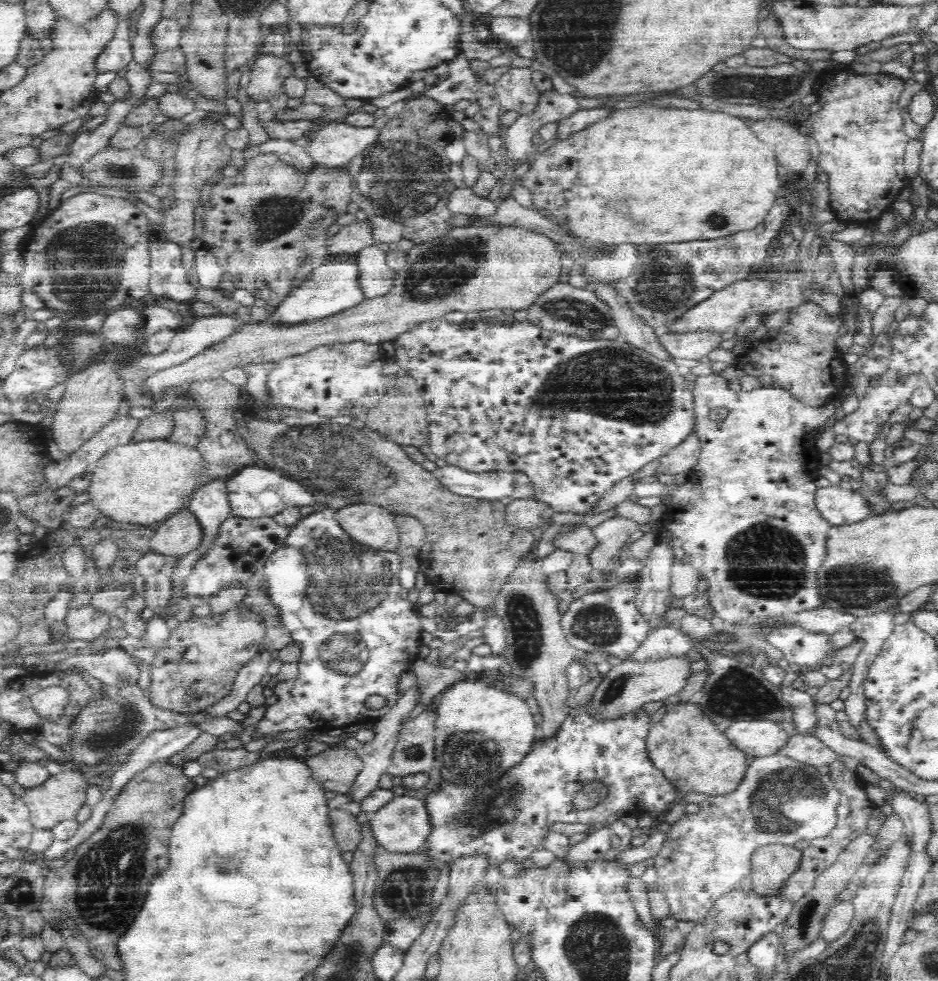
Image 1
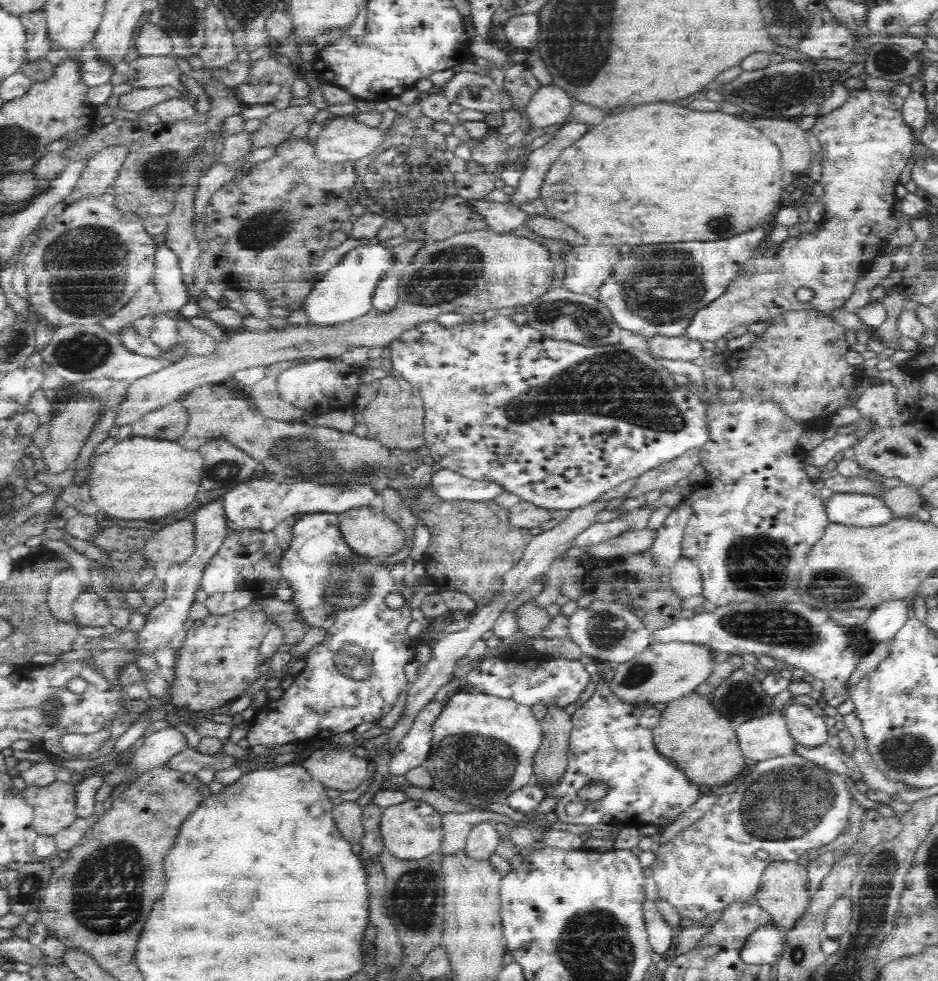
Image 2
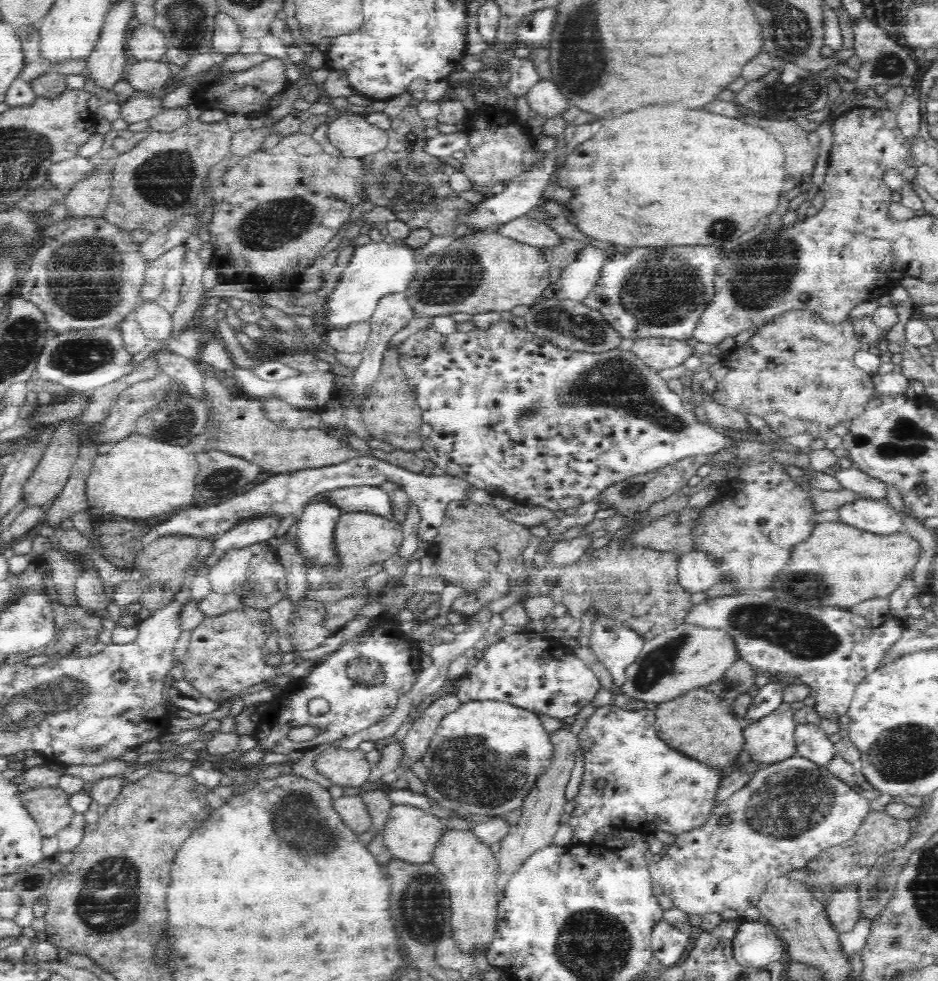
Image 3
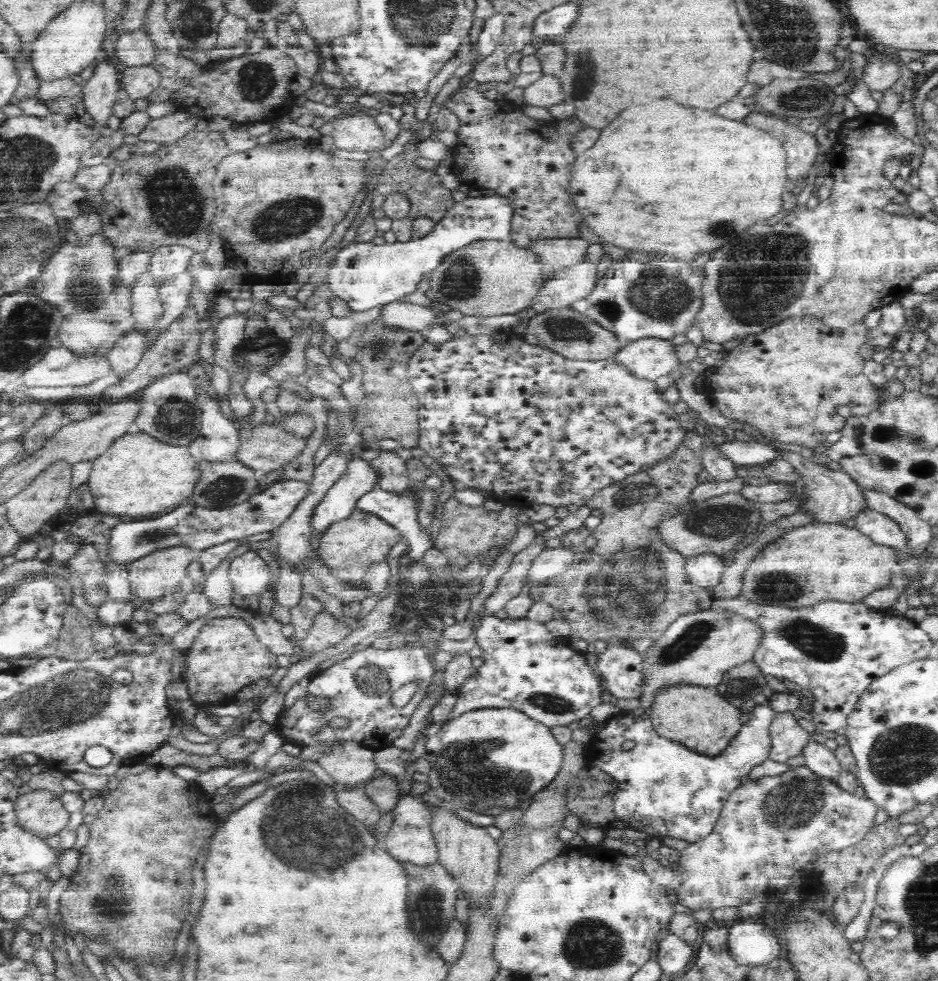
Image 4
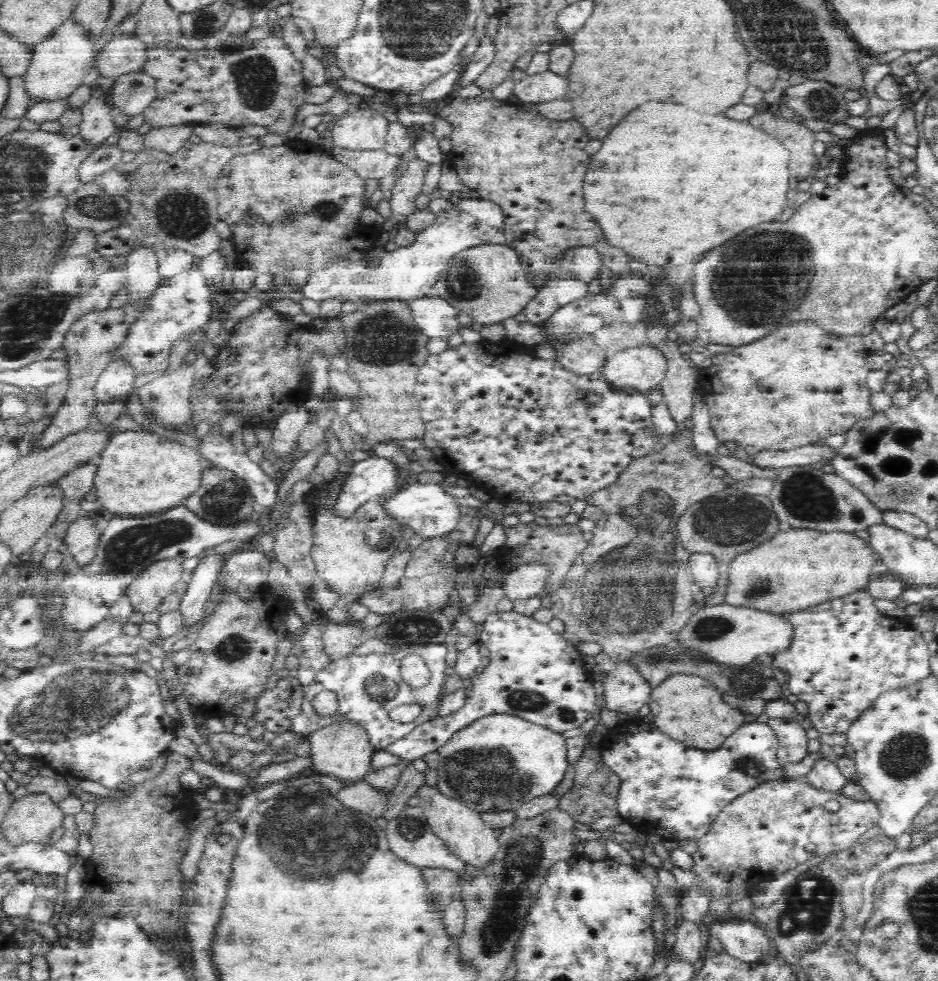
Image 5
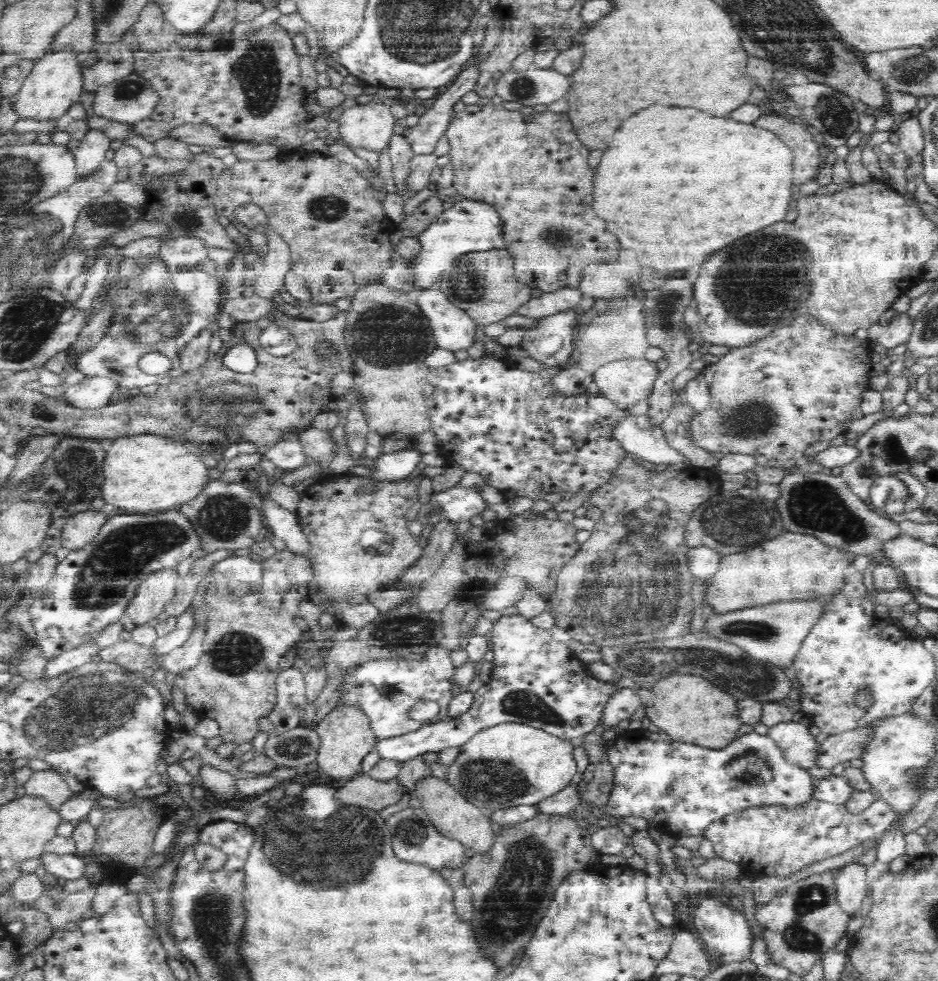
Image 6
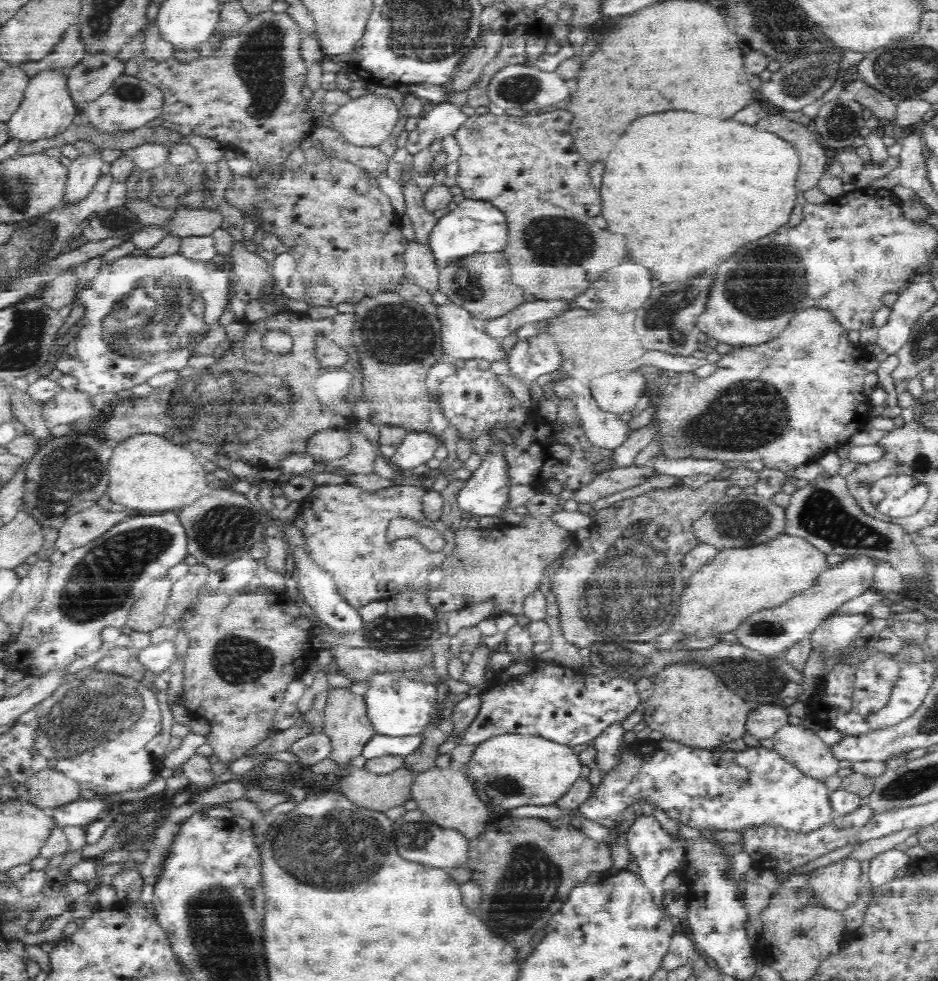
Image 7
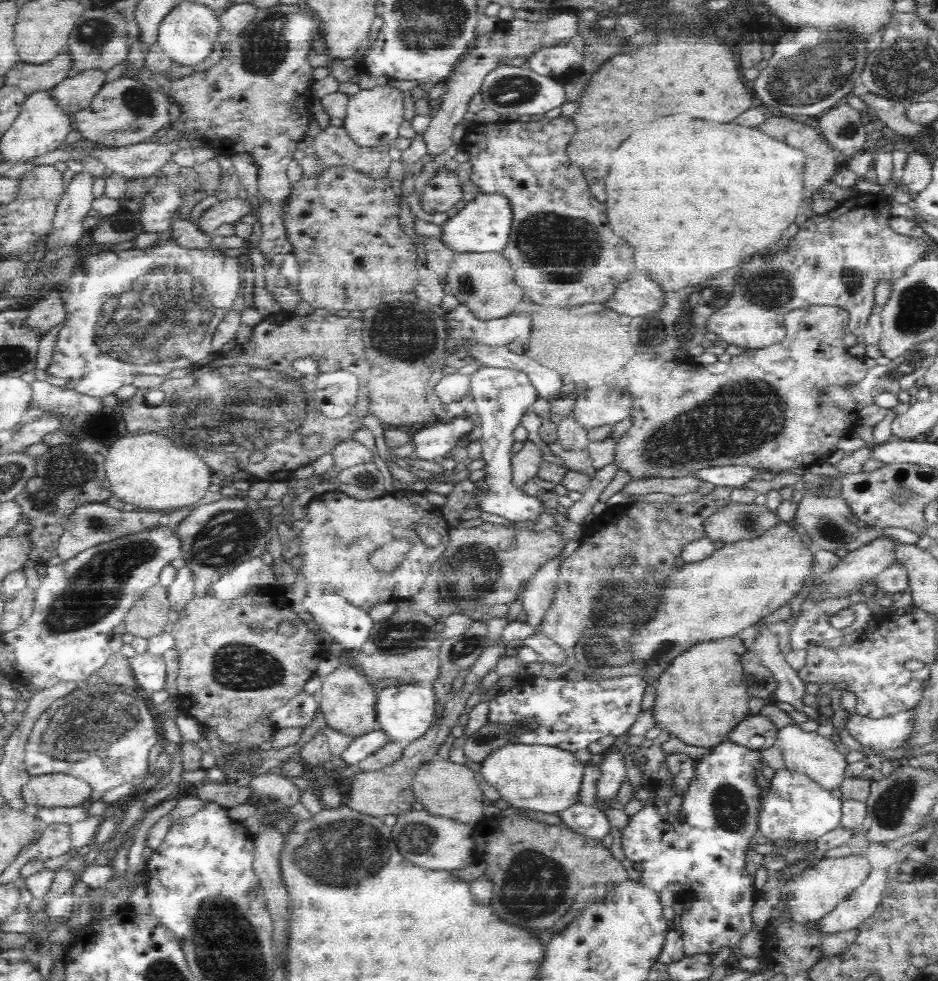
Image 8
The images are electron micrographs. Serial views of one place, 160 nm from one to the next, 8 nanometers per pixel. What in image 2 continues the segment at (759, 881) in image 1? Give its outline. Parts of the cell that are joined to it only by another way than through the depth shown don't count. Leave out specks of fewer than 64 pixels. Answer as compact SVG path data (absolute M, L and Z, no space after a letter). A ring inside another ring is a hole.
M774 860L764 868L755 898L757 904L773 916L773 924L781 929L792 926L804 912L811 894L806 891L806 880L808 880L806 868L796 860Z

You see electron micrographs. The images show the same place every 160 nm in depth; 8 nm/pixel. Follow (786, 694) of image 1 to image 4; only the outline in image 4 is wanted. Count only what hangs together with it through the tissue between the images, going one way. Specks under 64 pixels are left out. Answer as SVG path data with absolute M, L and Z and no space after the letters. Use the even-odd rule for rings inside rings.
M810 736L801 755L805 759L805 765L809 766L818 777L837 780L838 774L840 774L842 769L841 764L834 752L827 748L825 744L814 742Z

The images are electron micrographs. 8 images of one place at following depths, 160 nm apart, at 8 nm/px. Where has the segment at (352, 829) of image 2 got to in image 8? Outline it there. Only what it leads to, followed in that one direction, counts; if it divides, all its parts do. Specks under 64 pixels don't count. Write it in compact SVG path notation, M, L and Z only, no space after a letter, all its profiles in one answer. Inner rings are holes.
M496 641L488 646L483 646L480 658L471 667L471 671L467 676L467 682L462 690L456 691L452 695L452 700L448 702L446 710L444 710L444 718L440 724L431 726L421 738L416 741L407 742L404 745L404 753L402 758L392 766L383 768L379 771L364 771L358 772L352 776L350 784L348 784L348 806L354 808L362 813L367 813L372 816L383 818L386 815L400 815L411 810L415 798L412 792L412 781L416 771L425 764L432 762L433 756L439 750L439 747L446 741L449 736L449 729L454 726L459 720L460 716L464 716L464 710L467 700L471 694L476 690L477 681L480 681L489 672L494 670L498 658L506 655L513 647L508 644Z

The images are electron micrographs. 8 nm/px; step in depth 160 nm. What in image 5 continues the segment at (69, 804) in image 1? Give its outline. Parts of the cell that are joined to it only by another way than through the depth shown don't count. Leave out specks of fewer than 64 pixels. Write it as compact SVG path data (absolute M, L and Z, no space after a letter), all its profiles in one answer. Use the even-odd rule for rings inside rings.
M44 792L29 794L14 802L6 814L3 828L6 838L10 842L47 843L49 836L63 826L63 821L66 816L65 812L60 808L59 803L54 802L48 794Z

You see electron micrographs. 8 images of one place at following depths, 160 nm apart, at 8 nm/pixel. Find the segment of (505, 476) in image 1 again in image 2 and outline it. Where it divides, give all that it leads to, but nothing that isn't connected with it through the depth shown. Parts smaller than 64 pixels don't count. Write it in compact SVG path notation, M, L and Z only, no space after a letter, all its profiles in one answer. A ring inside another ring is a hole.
M447 468L436 471L431 482L444 500L489 501L508 492L495 480L474 480Z

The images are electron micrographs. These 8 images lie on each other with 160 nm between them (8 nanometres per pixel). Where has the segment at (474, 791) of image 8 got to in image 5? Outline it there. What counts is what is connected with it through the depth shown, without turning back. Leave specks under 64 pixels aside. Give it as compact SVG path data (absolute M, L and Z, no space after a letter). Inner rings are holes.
M424 785L418 789L416 794L421 800L419 805L424 809L432 832L450 849L454 858L462 860L466 866L470 865L476 870L482 870L493 861L500 848L499 840L494 835L494 829L482 822L478 813L472 811L470 807L456 802L456 799L440 794L436 787Z

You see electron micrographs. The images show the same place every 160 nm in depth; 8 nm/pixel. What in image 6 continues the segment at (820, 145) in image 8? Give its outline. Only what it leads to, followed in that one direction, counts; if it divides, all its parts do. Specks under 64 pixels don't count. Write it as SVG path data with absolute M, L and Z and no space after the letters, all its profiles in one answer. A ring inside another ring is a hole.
M773 112L760 115L752 124L773 132L791 148L793 184L801 185L817 176L825 151L814 142L814 136L802 121Z

